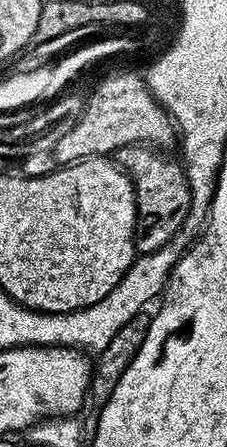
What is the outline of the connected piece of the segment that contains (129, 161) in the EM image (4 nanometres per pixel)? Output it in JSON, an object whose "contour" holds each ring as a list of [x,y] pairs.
{"contour":[[[147,144],[123,146],[114,151],[114,161],[129,178],[136,192],[136,252],[137,255],[152,254],[173,241],[176,230],[183,227],[190,210],[188,176],[179,161],[167,158],[167,153]]]}

